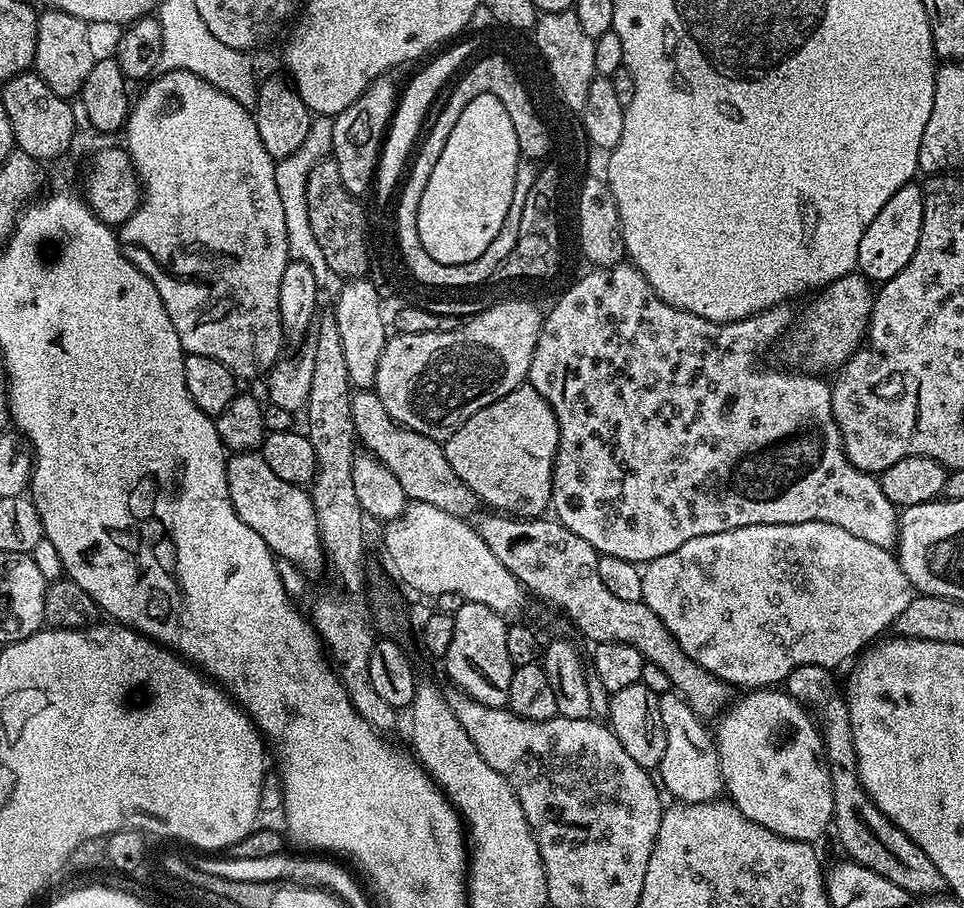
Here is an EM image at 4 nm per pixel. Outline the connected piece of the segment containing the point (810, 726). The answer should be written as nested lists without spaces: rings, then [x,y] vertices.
[[[776,686],[754,688],[743,693],[741,700],[733,699],[721,711],[714,724],[714,739],[720,769],[724,779],[724,792],[750,822],[766,826],[787,840],[816,842],[824,831],[829,831],[834,814],[834,790],[830,782],[828,759],[824,756],[824,738],[814,723],[811,711],[795,700],[786,690]]]

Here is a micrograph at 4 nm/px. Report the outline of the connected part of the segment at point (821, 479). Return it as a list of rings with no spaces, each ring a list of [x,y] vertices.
[[[621,262],[615,264],[612,268],[607,268],[606,271],[599,275],[589,276],[587,280],[584,280],[583,284],[579,284],[577,288],[572,290],[571,295],[564,297],[564,303],[560,304],[560,307],[555,308],[555,310],[547,310],[540,326],[538,342],[534,346],[527,383],[531,384],[534,390],[538,390],[538,394],[542,394],[542,398],[546,398],[546,402],[554,410],[554,418],[558,422],[558,430],[560,431],[560,442],[556,451],[556,465],[552,471],[552,502],[550,505],[555,519],[559,520],[565,528],[569,528],[574,534],[578,534],[578,538],[586,538],[586,542],[590,542],[590,546],[594,546],[594,550],[600,556],[626,558],[626,562],[637,566],[643,566],[650,563],[654,558],[662,558],[662,554],[670,554],[674,550],[678,550],[678,546],[682,546],[682,542],[690,542],[690,538],[698,538],[706,534],[722,534],[726,530],[734,530],[742,526],[797,524],[798,522],[814,522],[815,520],[818,522],[830,522],[834,526],[842,526],[842,530],[850,530],[850,534],[854,534],[858,538],[866,538],[866,542],[870,542],[873,546],[882,546],[889,550],[895,549],[896,531],[900,525],[898,509],[895,504],[890,502],[890,498],[886,498],[886,494],[882,494],[882,486],[873,473],[859,472],[848,461],[848,455],[844,453],[842,434],[838,430],[838,422],[834,418],[834,410],[832,409],[832,384],[829,381],[824,381],[827,379],[823,375],[809,374],[804,370],[792,370],[792,373],[788,373],[779,372],[776,368],[756,369],[756,352],[766,351],[776,339],[777,343],[793,323],[794,315],[792,316],[792,312],[788,307],[787,303],[775,304],[772,308],[767,308],[758,314],[746,317],[744,320],[735,320],[729,324],[710,322],[698,314],[690,314],[686,310],[670,306],[652,289],[648,279],[636,269],[635,264]]]

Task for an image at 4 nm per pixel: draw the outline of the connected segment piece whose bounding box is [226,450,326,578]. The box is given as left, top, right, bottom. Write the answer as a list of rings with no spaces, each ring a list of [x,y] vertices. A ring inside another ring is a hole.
[[[259,451],[237,452],[229,455],[227,462],[230,502],[234,502],[238,518],[262,534],[262,542],[266,542],[273,556],[292,563],[304,576],[313,578],[320,571],[325,571],[324,544],[320,540],[318,518],[311,495],[299,484],[282,482],[282,478],[278,478],[274,470],[266,466]]]

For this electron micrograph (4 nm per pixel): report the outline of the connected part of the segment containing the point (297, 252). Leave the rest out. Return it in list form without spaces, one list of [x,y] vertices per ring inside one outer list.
[[[327,116],[315,117],[310,132],[302,146],[290,154],[286,159],[277,161],[275,168],[275,185],[278,189],[278,198],[281,199],[282,211],[285,213],[287,250],[289,259],[305,262],[314,271],[315,281],[325,292],[335,293],[340,284],[340,278],[328,267],[318,242],[315,241],[314,232],[310,227],[310,216],[306,207],[306,182],[309,172],[316,163],[325,159],[333,146],[333,119]]]

